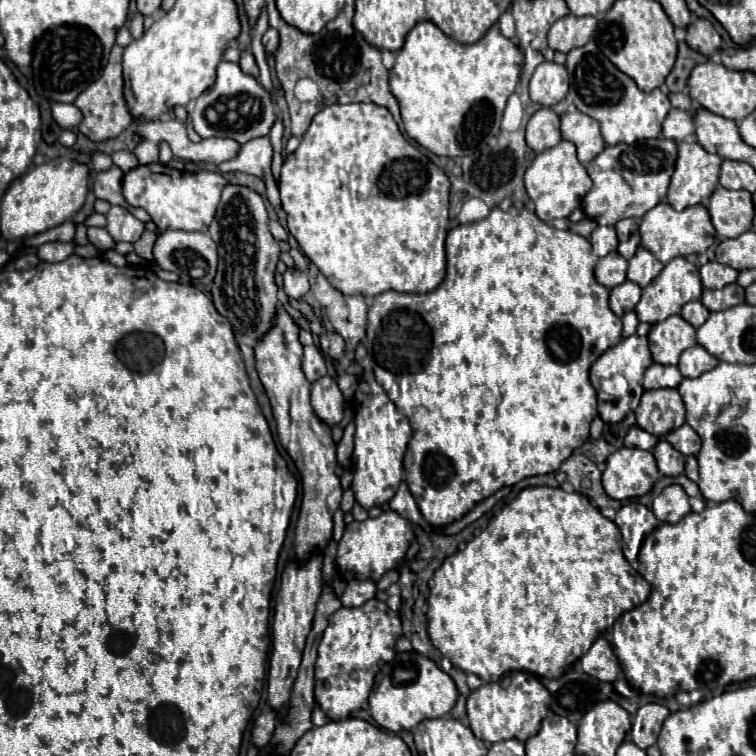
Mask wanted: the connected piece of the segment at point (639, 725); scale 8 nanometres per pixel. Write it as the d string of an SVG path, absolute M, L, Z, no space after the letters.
M646 704L642 706L634 718L632 718L632 742L636 746L640 746L642 750L646 750L648 746L656 744L658 734L662 730L662 722L664 718L670 714L670 710L662 704Z

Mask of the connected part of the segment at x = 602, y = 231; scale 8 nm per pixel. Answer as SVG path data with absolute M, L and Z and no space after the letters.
M596 226L596 230L590 236L590 244L596 256L606 256L608 252L616 250L618 238L614 226Z

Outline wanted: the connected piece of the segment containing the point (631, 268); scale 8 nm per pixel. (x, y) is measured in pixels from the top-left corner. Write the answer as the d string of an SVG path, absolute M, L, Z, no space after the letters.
M640 246L634 254L634 258L628 262L628 280L636 282L638 286L648 286L660 272L664 264L644 246Z

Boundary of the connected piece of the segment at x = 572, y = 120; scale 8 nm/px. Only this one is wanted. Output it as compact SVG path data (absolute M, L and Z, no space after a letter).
M568 112L562 114L562 138L572 142L578 148L578 160L588 164L600 150L604 150L604 138L600 134L600 126L594 118L582 112Z

